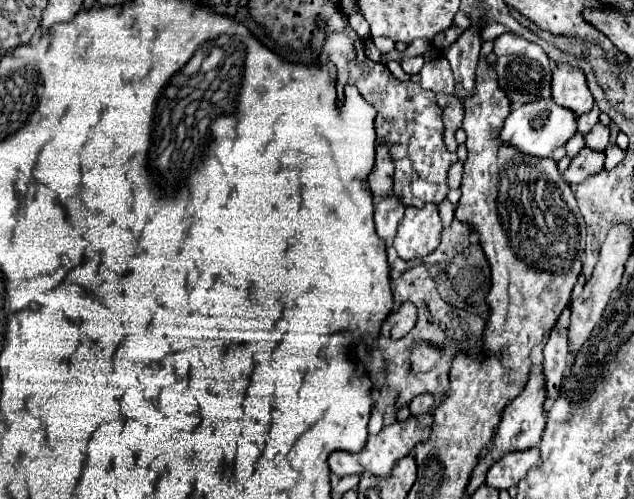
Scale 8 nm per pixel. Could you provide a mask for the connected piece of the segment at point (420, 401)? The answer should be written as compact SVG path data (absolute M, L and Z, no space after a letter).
M425 392L425 394L419 394L419 396L415 396L411 402L409 402L409 410L411 410L411 414L415 416L415 414L423 414L423 412L429 412L431 408L433 408L433 394L429 394L429 392Z

